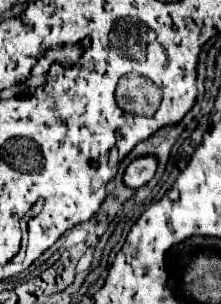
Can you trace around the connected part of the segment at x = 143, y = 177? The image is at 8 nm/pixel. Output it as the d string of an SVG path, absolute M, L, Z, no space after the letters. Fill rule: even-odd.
M154 153L138 157L128 165L128 169L124 173L124 183L132 189L138 189L154 177L156 169L158 169L158 157Z

